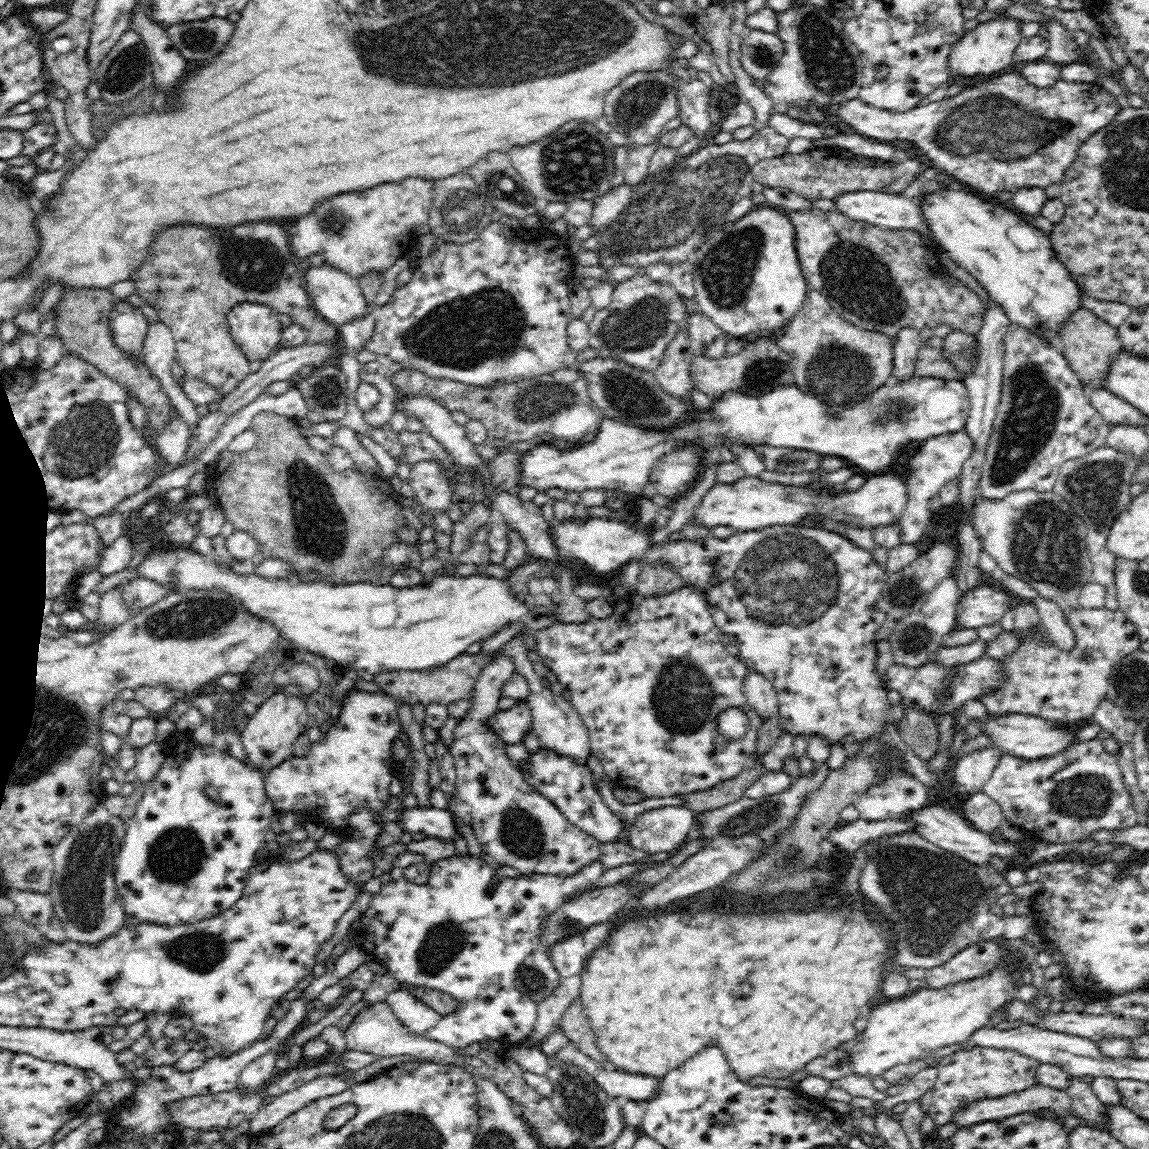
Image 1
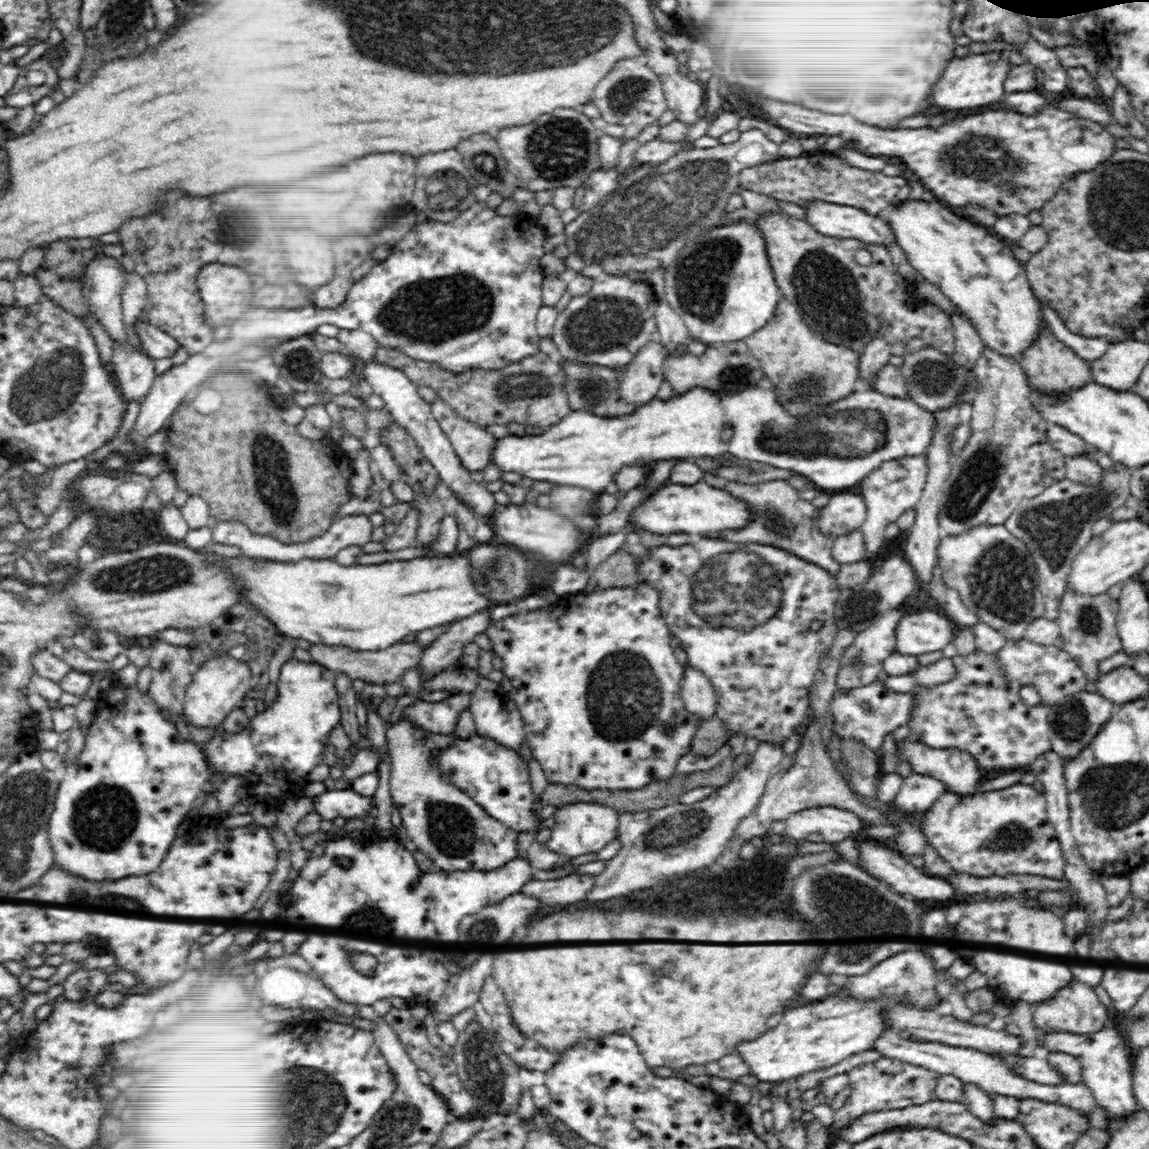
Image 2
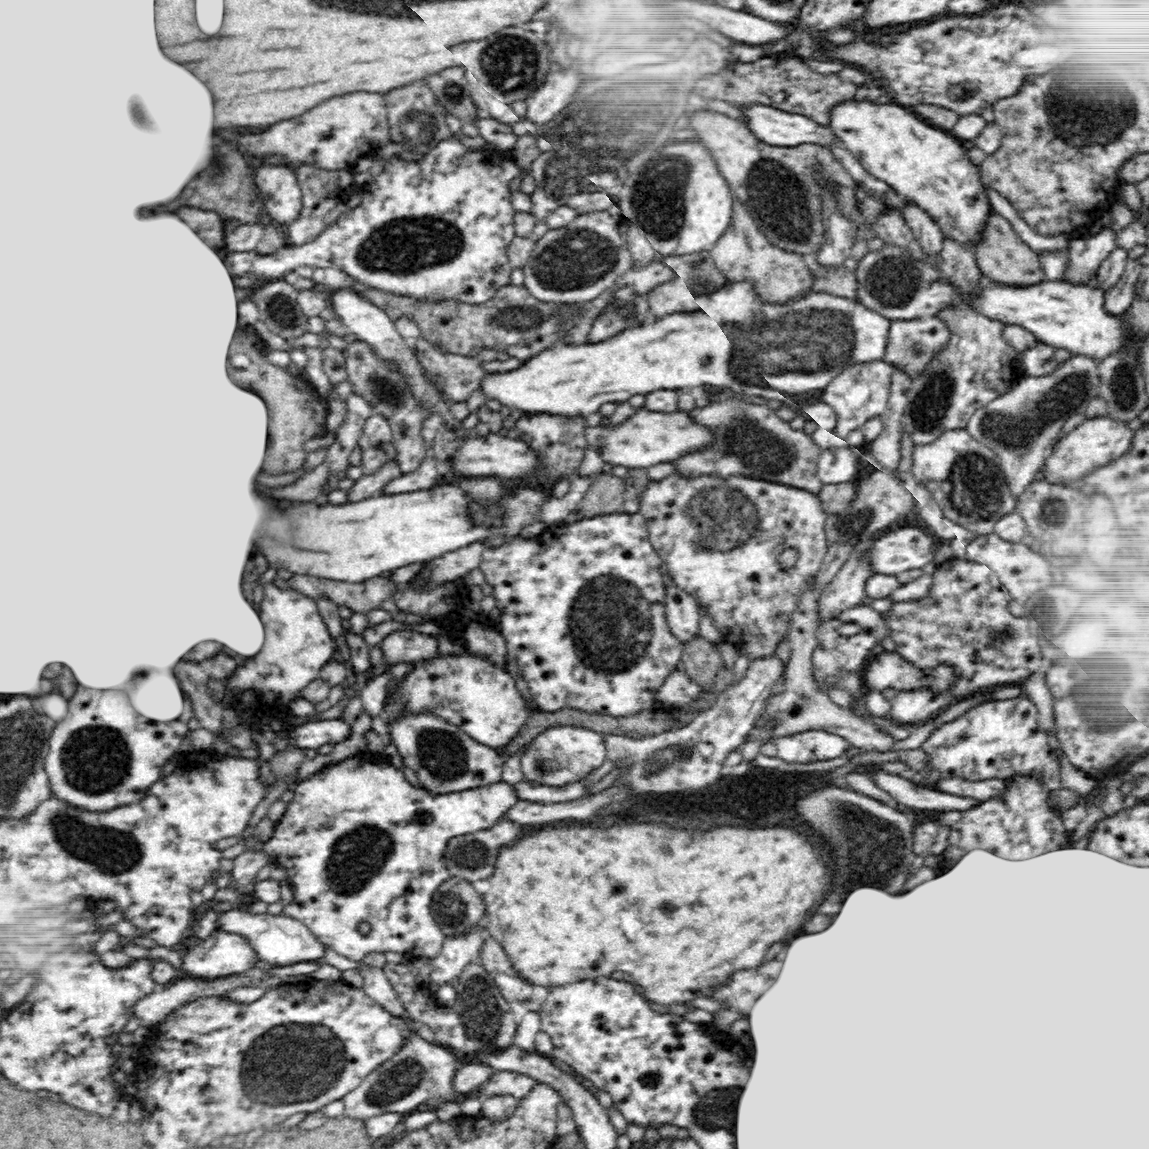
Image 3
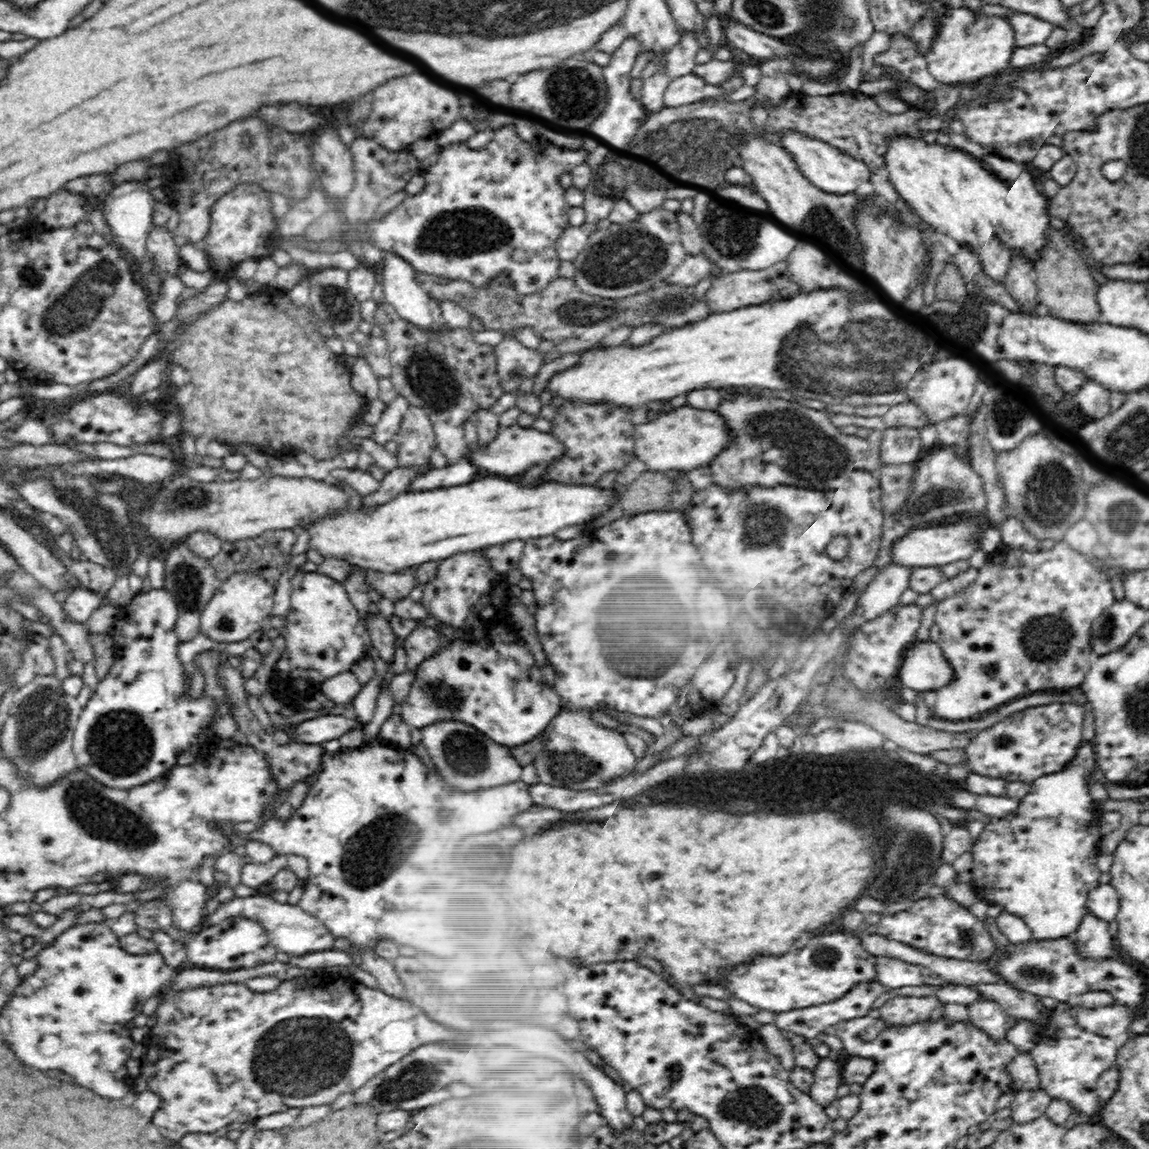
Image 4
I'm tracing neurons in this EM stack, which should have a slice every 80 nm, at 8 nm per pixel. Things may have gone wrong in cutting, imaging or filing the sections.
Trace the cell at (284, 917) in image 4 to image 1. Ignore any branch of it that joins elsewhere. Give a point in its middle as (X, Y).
(377, 1031)

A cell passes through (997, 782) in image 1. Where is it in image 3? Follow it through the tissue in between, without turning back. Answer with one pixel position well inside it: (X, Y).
(1002, 738)

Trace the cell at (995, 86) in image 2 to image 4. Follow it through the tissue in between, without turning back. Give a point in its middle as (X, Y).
(969, 47)

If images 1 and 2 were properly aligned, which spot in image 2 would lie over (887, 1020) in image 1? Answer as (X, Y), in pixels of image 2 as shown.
(799, 1028)

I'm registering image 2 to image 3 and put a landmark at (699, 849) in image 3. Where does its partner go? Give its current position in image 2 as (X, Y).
(704, 923)

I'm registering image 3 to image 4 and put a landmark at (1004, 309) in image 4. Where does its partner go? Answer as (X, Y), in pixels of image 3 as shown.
(940, 265)

